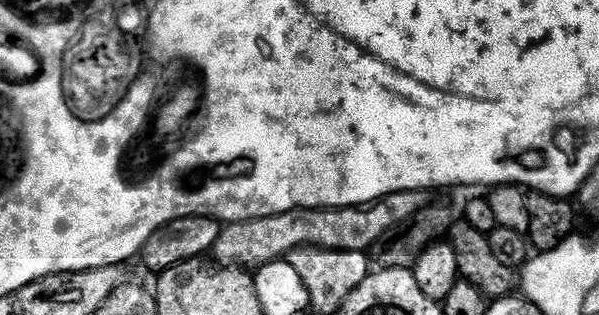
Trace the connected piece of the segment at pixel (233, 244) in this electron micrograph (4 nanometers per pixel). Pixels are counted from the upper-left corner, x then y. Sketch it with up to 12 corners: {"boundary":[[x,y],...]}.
{"boundary":[[398,192],[358,208],[295,208],[227,224],[223,266],[298,248],[374,249],[425,206]]}

